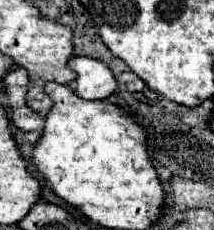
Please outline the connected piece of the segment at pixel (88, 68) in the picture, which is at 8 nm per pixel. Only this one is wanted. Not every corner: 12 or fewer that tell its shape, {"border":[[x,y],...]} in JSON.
{"border":[[72,57],[68,87],[82,99],[106,99],[116,79],[104,63]]}

